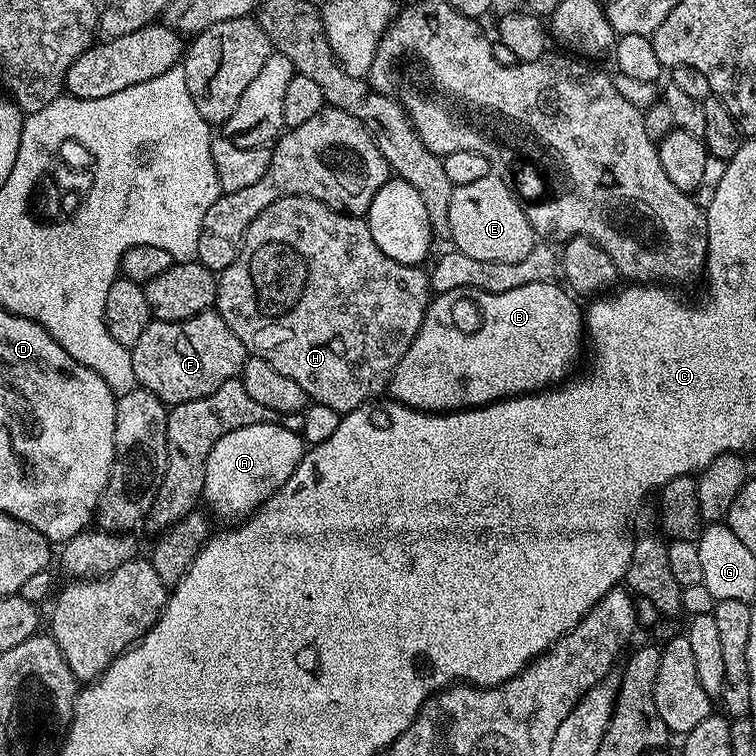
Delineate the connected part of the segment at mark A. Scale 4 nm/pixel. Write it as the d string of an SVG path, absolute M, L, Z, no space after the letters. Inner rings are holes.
M255 424L230 430L210 450L206 458L203 499L213 513L225 516L228 522L247 518L265 504L294 474L302 462L306 445L301 433L286 430L281 424Z

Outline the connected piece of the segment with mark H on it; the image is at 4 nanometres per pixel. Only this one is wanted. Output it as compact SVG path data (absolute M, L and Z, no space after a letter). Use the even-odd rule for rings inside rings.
M281 196L270 206L266 206L266 210L262 210L258 214L258 218L254 218L254 222L250 222L250 226L244 232L244 239L240 241L240 247L236 249L234 262L230 262L230 266L226 266L226 270L222 270L218 274L214 308L220 313L226 326L230 326L230 330L234 330L234 334L238 334L238 338L251 355L260 356L266 362L270 362L270 366L274 366L274 370L278 370L278 374L294 378L294 382L298 382L298 386L302 386L302 390L306 390L309 401L322 406L330 406L330 410L343 414L369 403L383 393L380 392L383 388L385 391L389 387L392 372L398 366L402 354L406 354L406 350L410 350L410 342L414 342L414 338L422 326L424 311L428 308L429 303L429 273L423 267L415 264L403 264L394 262L394 258L386 258L386 254L382 254L382 250L378 250L378 246L370 234L367 219L349 216L346 212L338 212L323 204L321 200L315 200L313 196Z

